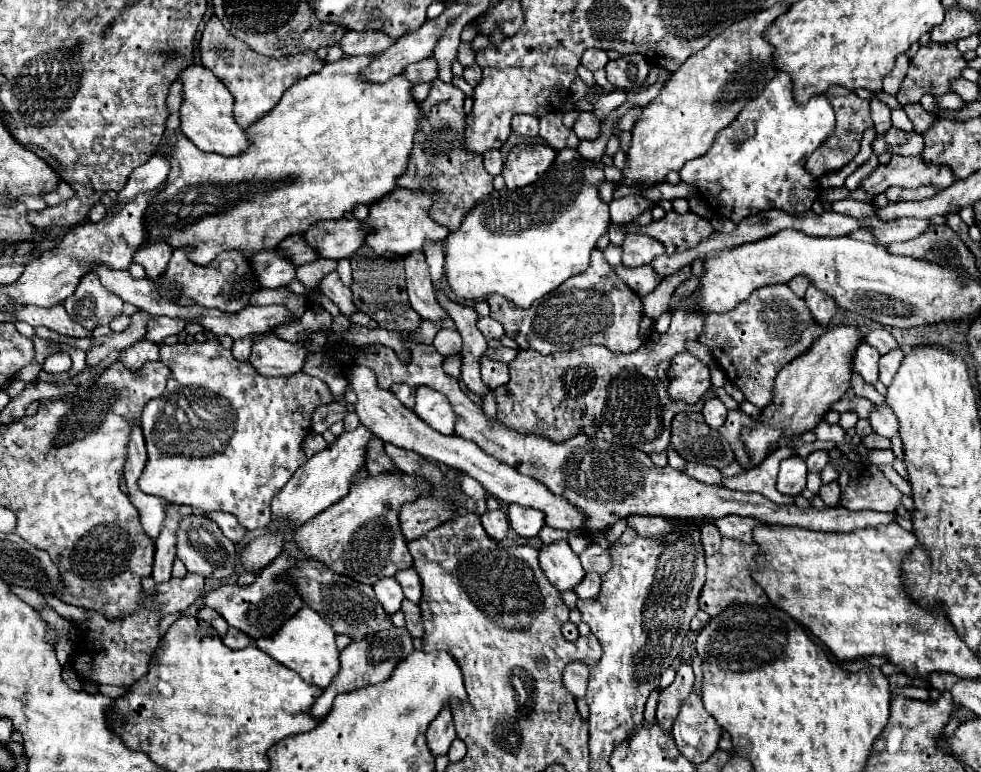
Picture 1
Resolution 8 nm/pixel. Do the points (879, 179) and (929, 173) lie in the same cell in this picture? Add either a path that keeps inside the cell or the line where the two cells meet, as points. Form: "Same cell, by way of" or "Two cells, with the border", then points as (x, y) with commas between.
Same cell, by way of (885, 171)

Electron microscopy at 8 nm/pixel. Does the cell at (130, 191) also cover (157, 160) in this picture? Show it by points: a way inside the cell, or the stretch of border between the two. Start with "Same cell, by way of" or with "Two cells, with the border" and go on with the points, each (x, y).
Same cell, by way of (145, 187)

